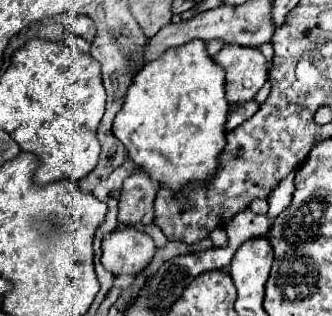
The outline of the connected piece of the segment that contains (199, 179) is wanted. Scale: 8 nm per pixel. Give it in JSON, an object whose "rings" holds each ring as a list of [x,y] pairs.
{"rings":[[[196,39],[168,49],[164,57],[134,73],[122,109],[114,119],[112,133],[124,145],[128,159],[174,195],[192,183],[206,185],[218,169],[230,109],[224,95],[224,77],[226,73],[206,53],[204,41]]]}

